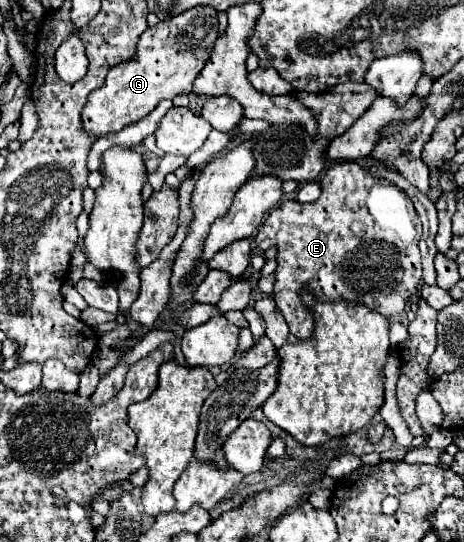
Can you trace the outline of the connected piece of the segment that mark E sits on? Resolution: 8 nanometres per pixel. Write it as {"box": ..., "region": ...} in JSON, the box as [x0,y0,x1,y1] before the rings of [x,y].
{"box":[255,160,421,340],"region":[[[351,160],[333,164],[323,174],[319,184],[319,200],[311,204],[301,204],[297,200],[283,202],[275,210],[271,210],[255,236],[257,248],[261,250],[271,248],[273,244],[277,246],[277,280],[273,298],[279,304],[279,310],[285,316],[291,334],[295,334],[299,340],[305,340],[313,334],[313,316],[307,306],[303,308],[303,304],[299,302],[299,288],[311,290],[311,294],[315,294],[321,302],[333,298],[363,302],[365,306],[371,306],[371,310],[389,318],[405,310],[407,300],[417,294],[417,284],[421,280],[421,256],[417,246],[421,238],[421,220],[411,204],[411,198],[401,188],[397,188],[389,180],[375,178],[367,168]]]}

